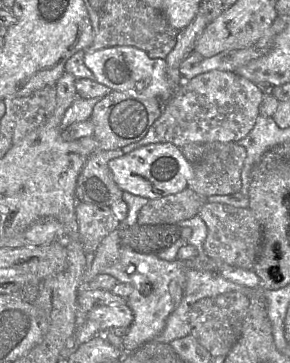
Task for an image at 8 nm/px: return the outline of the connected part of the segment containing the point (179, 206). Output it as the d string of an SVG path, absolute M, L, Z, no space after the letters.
M190 188L151 199L143 206L137 217L138 224L174 224L198 215L206 198Z

